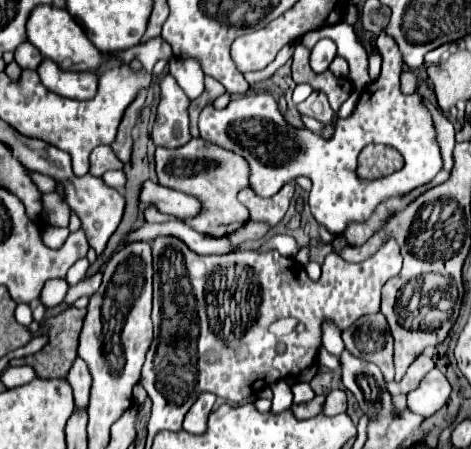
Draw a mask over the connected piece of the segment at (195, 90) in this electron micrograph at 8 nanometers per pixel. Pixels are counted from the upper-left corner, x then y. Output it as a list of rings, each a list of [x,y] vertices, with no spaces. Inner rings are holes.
[[[172,58],[168,62],[170,74],[178,80],[190,100],[197,98],[204,91],[204,72],[198,68],[196,60],[178,60]]]

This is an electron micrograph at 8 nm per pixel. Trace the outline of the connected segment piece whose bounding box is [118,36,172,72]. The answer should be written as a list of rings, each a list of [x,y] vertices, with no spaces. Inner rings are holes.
[[[162,36],[158,38],[152,38],[148,40],[146,44],[138,44],[138,46],[132,46],[124,50],[124,52],[118,52],[118,58],[124,60],[126,64],[132,60],[132,58],[138,58],[142,62],[142,66],[146,68],[146,72],[152,72],[152,66],[164,58],[164,60],[170,60],[172,56],[172,48],[170,44],[166,44],[166,40],[162,40]]]

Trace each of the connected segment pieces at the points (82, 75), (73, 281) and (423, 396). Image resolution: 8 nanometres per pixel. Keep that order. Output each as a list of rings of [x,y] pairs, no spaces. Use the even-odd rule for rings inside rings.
[[[44,58],[36,68],[40,82],[54,94],[74,98],[74,100],[90,100],[98,90],[98,76],[92,72],[66,72],[60,70],[52,60]]]
[[[80,258],[78,262],[74,262],[74,266],[70,266],[68,270],[68,276],[66,276],[66,282],[70,286],[76,286],[84,276],[86,276],[86,270],[88,270],[88,258]]]
[[[434,368],[422,378],[420,386],[408,394],[408,410],[420,414],[422,418],[428,418],[446,404],[450,392],[452,388],[446,376],[438,368]]]

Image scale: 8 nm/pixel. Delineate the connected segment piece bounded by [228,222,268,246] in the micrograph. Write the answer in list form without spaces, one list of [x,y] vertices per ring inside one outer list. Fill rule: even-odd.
[[[248,222],[248,224],[244,224],[240,230],[232,232],[228,240],[230,240],[232,246],[238,246],[238,244],[242,244],[242,242],[246,242],[246,240],[260,240],[266,232],[268,232],[266,224],[252,224],[252,222]]]

